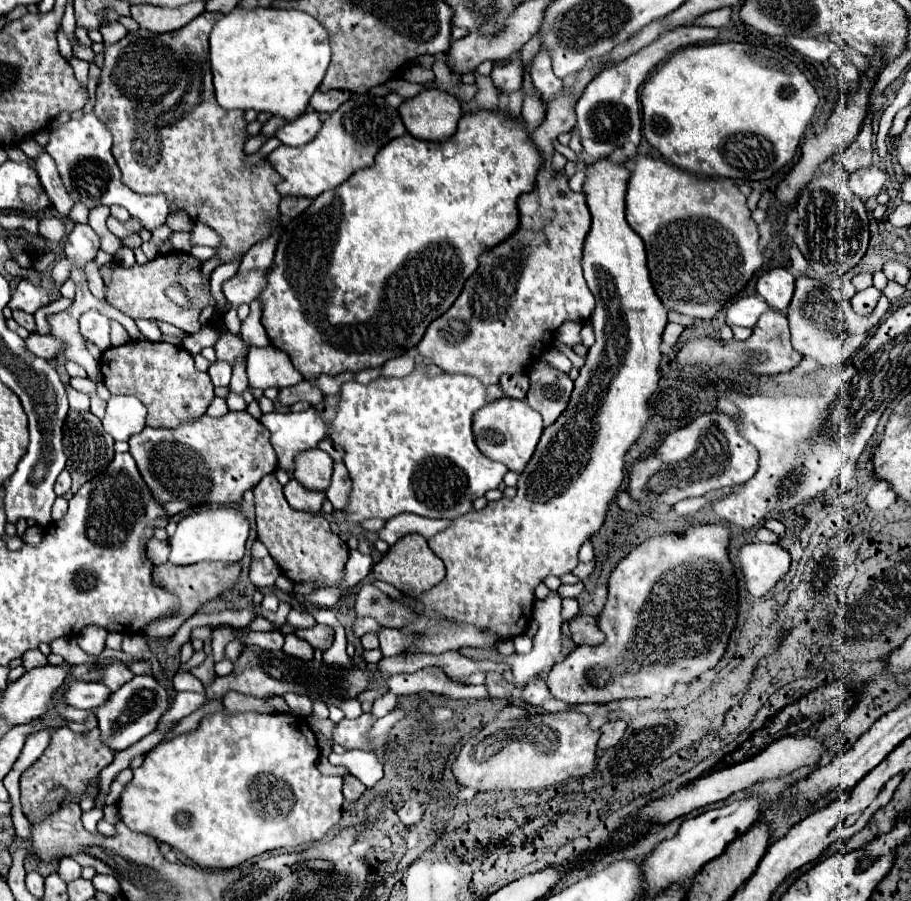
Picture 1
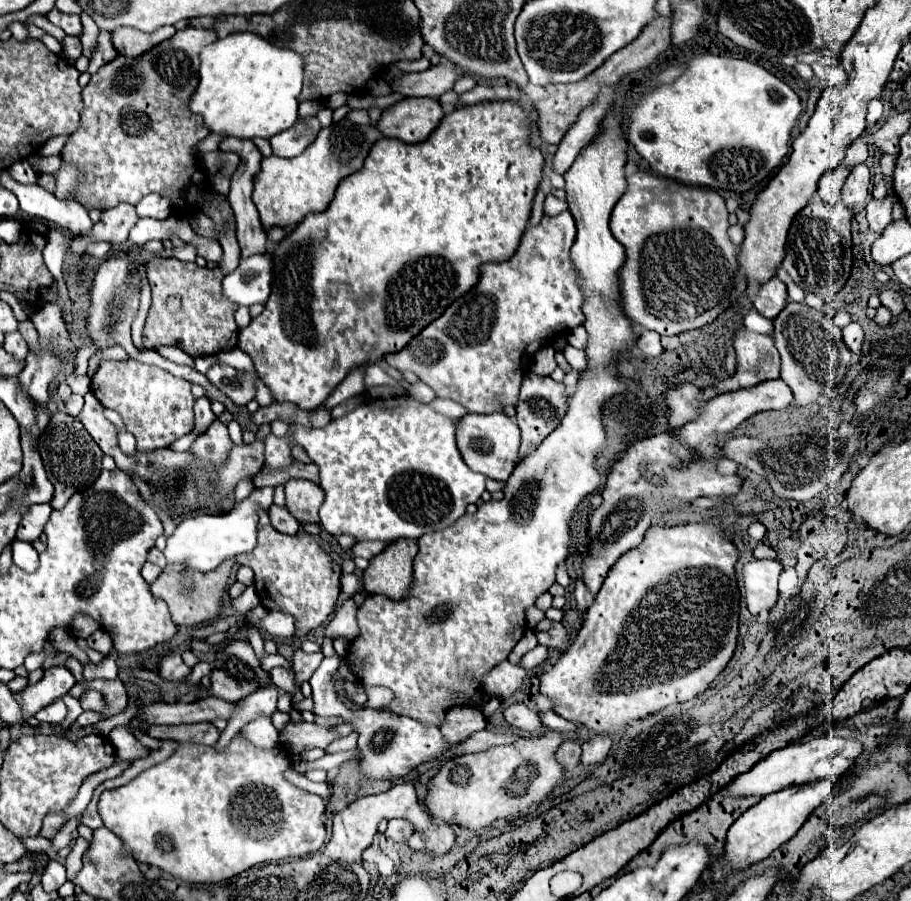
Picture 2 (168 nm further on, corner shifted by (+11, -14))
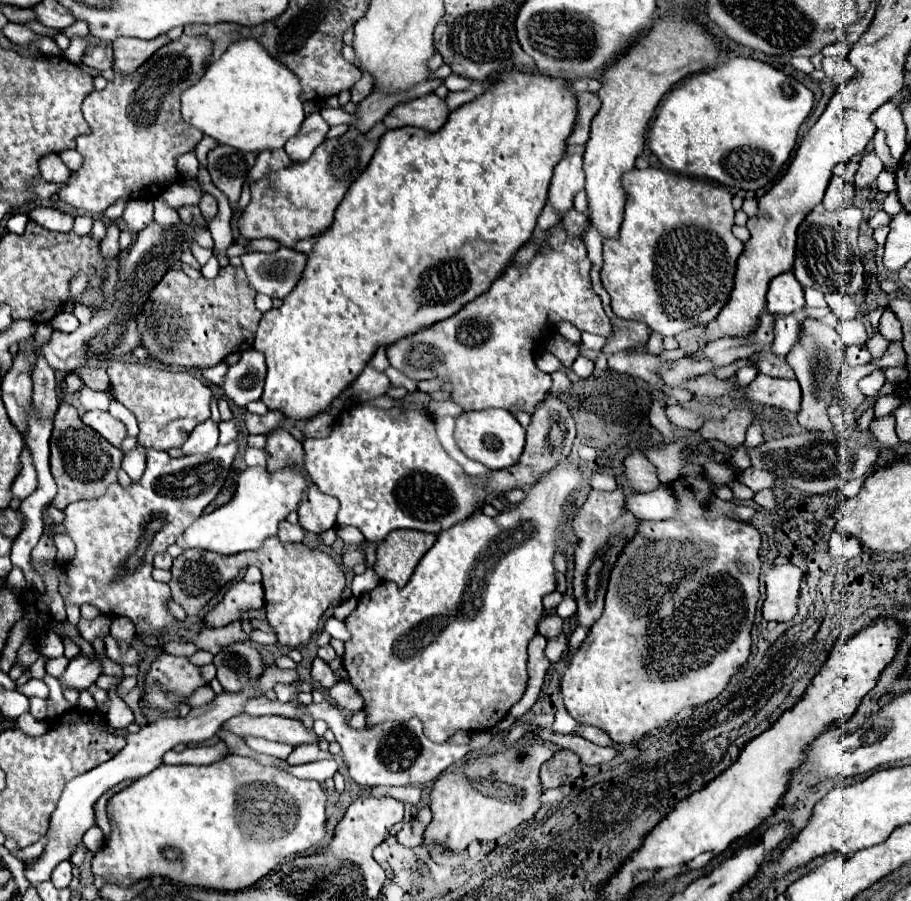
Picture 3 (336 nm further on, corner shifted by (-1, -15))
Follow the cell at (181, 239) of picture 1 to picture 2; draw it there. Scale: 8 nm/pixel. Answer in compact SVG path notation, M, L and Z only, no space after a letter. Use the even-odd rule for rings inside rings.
M187 244L180 248L173 248L173 257L184 262L194 262L197 258L196 247L192 244Z

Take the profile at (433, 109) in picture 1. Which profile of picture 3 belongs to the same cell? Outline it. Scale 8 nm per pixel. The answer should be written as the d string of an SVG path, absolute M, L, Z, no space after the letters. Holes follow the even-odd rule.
M427 94L427 96L395 106L393 112L383 118L383 124L389 130L403 128L403 126L415 126L425 132L435 132L447 122L449 112L451 110L447 108L443 98L439 98L437 94Z

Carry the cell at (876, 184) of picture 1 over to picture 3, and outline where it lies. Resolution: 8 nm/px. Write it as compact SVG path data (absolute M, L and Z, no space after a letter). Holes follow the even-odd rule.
M869 152L861 158L859 170L855 174L855 190L865 190L875 184L877 176L883 172L883 162L875 156L875 152Z

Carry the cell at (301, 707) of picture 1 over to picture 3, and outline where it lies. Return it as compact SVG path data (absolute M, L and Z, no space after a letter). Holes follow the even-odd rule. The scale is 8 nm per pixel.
M315 658L315 660L313 660L313 670L311 670L311 676L313 676L313 678L320 682L325 688L330 688L337 683L332 669L329 667L327 662L323 662L321 658Z

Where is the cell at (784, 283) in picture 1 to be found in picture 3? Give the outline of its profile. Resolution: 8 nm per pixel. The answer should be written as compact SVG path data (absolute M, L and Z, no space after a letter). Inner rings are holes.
M785 272L771 280L767 292L767 312L769 314L795 314L805 306L803 286L795 280L793 272Z

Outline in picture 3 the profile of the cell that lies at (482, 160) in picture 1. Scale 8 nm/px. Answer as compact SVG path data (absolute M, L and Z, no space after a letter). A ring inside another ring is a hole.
M511 72L505 74L491 90L475 98L473 102L463 104L461 108L453 110L447 124L429 134L423 132L421 128L397 128L397 130L387 130L381 140L379 148L371 160L371 164L365 168L365 172L351 184L347 190L343 202L339 204L335 212L335 222L327 228L327 232L319 234L311 254L307 256L305 270L301 274L301 280L283 298L283 306L277 310L269 310L263 314L259 328L255 332L255 342L253 348L265 354L267 360L267 378L265 378L265 392L261 400L267 404L269 410L283 410L287 418L313 418L325 408L331 406L331 402L345 390L349 388L365 364L371 360L375 350L379 346L391 346L397 340L415 334L423 326L431 326L435 322L441 322L459 308L463 308L467 302L475 300L483 292L491 288L491 284L505 272L505 268L511 264L515 252L529 242L533 236L533 230L537 226L537 218L547 204L547 194L549 194L549 184L553 178L553 168L555 164L565 156L565 140L571 134L575 122L575 98L567 96L567 82L561 78L549 78L533 72Z

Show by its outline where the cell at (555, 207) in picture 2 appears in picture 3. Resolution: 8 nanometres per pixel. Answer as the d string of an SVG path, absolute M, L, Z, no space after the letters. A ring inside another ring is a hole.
M547 204L547 206L543 208L539 220L537 220L537 226L539 226L541 230L549 230L551 226L555 226L555 224L559 224L559 222L561 222L559 214L555 212L555 208L551 208L551 204Z

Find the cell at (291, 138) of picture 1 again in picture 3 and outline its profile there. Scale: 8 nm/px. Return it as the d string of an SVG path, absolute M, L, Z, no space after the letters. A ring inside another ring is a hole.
M319 112L309 114L299 130L299 134L295 134L291 140L287 140L285 144L285 152L293 162L305 162L313 150L327 138L329 132L329 124L323 120L323 116Z

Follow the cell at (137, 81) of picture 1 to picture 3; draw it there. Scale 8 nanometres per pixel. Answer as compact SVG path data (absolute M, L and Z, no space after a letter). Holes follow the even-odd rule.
M187 36L169 42L157 50L141 68L129 76L115 74L101 92L91 92L83 102L83 116L91 126L91 134L77 138L77 152L83 156L81 168L59 190L59 200L81 208L89 214L103 214L117 200L153 200L163 188L181 180L177 170L177 158L191 152L203 138L203 132L191 126L181 116L181 92L191 84L197 84L209 66L207 60L213 52L213 42L207 36Z

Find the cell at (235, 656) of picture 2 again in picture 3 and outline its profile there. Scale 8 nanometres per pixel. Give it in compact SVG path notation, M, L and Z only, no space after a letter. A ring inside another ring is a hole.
M249 642L229 644L223 652L215 654L213 664L217 666L217 680L225 692L241 692L265 670L261 654Z

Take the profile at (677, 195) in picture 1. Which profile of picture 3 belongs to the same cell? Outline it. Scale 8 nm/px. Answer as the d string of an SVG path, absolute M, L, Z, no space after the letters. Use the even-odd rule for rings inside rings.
M635 168L627 172L623 184L627 188L627 204L619 240L603 244L605 266L601 270L601 282L611 296L615 316L643 322L663 336L677 336L693 326L709 324L729 302L737 258L743 252L743 242L731 232L735 216L731 194L715 182L671 174L661 168Z

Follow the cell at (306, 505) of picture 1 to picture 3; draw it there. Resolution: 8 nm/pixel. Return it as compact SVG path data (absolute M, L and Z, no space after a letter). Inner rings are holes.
M283 520L283 522L279 524L277 536L279 536L279 540L283 540L283 542L301 542L303 536L305 536L305 532L303 532L301 524L291 524L291 522Z

